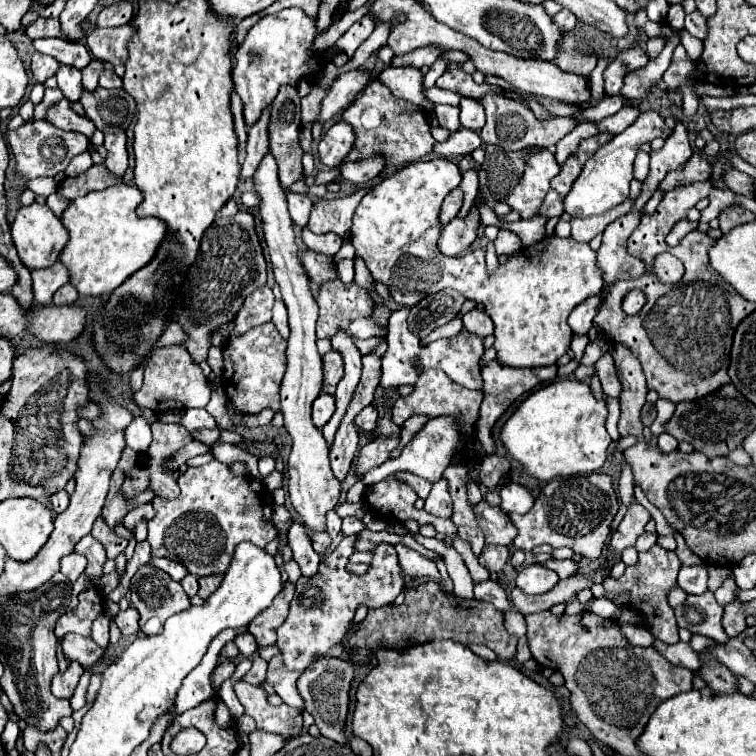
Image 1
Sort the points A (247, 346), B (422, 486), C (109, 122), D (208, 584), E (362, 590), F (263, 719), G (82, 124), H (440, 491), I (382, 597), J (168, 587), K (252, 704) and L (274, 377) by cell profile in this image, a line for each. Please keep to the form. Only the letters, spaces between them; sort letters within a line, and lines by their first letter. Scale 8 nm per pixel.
A L
B
C
D
E I
F K
G
H
J

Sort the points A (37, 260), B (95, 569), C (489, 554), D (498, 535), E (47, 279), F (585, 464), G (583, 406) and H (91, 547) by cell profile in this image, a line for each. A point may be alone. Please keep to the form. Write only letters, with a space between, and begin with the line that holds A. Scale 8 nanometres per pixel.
A
B H
C
D
E
F G

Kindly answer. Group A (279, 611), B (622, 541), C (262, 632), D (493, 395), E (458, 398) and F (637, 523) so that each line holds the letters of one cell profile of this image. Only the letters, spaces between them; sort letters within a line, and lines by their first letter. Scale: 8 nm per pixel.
A C
B F
D
E

